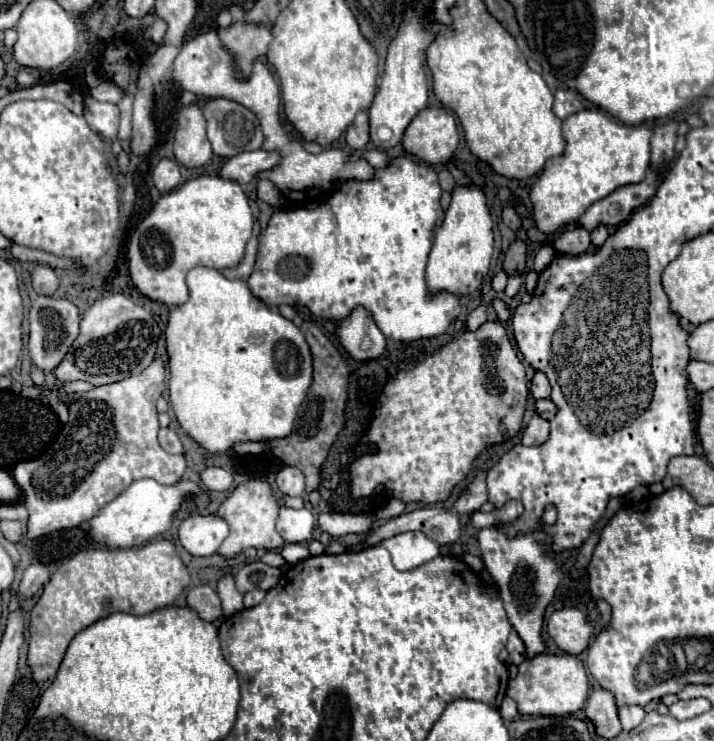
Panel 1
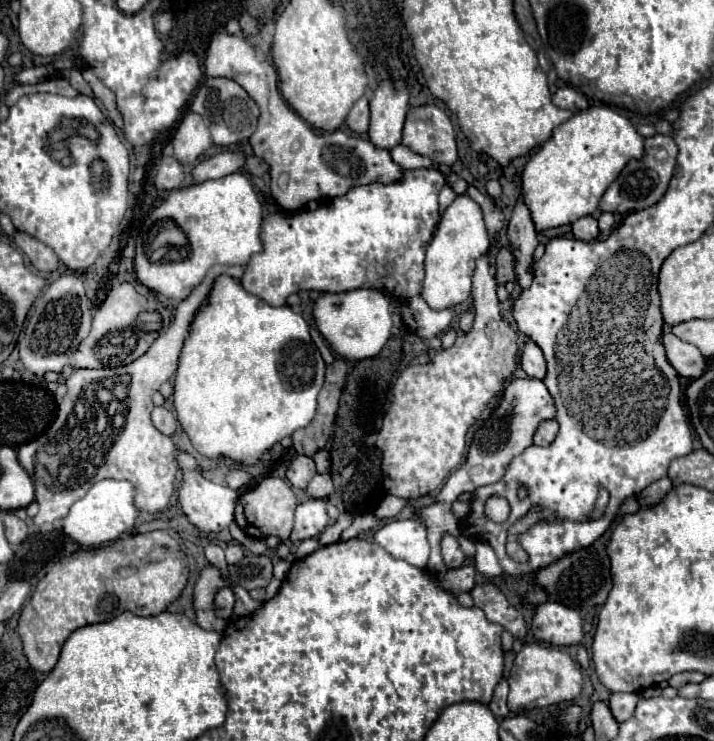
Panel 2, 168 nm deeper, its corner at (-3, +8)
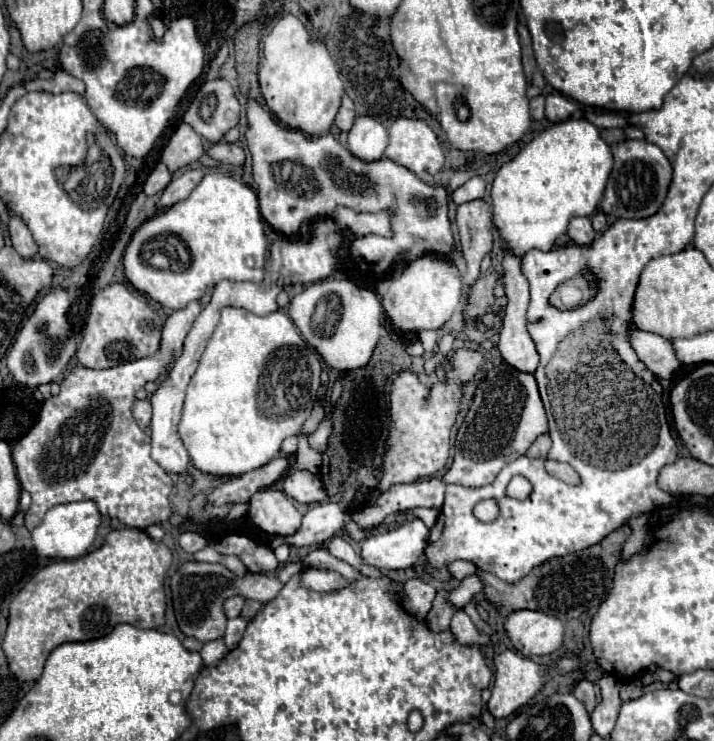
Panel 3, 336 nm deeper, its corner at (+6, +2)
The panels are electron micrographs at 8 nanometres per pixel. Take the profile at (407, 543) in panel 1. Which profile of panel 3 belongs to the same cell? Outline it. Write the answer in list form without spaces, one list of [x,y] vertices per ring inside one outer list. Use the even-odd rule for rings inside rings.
[[[413,519],[403,527],[371,535],[361,545],[361,559],[381,571],[407,569],[419,561],[427,545],[429,529],[421,519]]]

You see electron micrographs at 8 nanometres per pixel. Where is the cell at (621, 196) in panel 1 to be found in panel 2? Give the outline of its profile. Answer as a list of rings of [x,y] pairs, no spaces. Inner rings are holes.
[[[654,135],[654,137],[646,139],[642,159],[628,161],[626,169],[622,169],[622,173],[616,177],[616,181],[604,193],[604,197],[600,201],[600,211],[630,213],[630,211],[638,211],[638,209],[646,209],[650,205],[656,205],[664,197],[664,193],[668,189],[668,183],[670,183],[674,167],[676,167],[676,155],[678,155],[678,147],[672,141],[672,137]],[[658,149],[666,149],[668,151],[668,161],[664,161],[664,163],[656,161],[656,151]]]

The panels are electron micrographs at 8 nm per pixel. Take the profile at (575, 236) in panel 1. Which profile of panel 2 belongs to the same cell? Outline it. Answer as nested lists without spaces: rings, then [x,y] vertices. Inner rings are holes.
[[[580,217],[576,223],[572,223],[572,233],[574,237],[582,241],[594,241],[598,237],[598,221],[594,217]]]

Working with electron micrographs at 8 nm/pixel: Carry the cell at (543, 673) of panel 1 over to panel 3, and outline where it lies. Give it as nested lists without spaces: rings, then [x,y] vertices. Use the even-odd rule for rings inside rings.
[[[503,651],[495,657],[495,683],[491,689],[489,699],[489,711],[495,719],[505,719],[519,707],[527,705],[549,681],[549,671],[545,665],[531,661],[529,657],[517,653],[517,651]]]

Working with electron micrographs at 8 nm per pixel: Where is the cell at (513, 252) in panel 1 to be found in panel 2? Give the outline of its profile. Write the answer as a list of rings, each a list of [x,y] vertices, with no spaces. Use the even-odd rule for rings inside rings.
[[[500,249],[496,255],[496,283],[508,283],[514,277],[514,255],[510,249]]]

